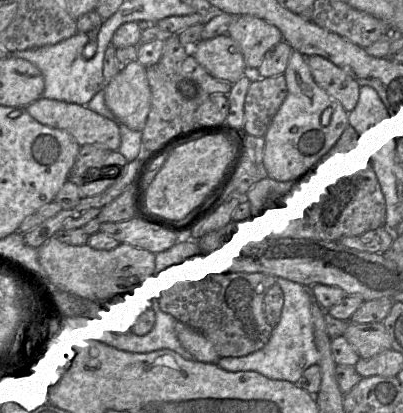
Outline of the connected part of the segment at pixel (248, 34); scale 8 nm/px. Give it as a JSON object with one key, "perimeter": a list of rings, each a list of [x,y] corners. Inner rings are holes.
{"perimeter":[[[253,16],[235,17],[227,34],[240,46],[249,71],[257,71],[265,55],[283,41],[277,27]]]}

